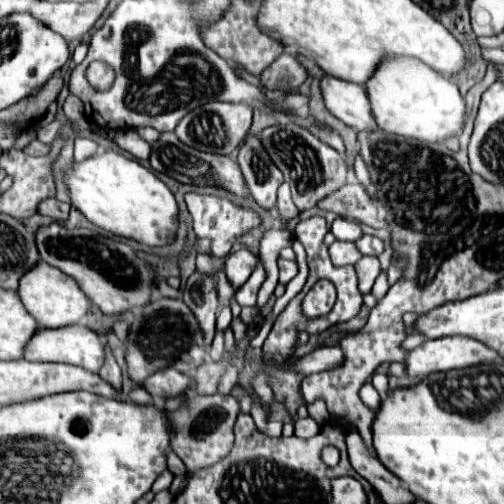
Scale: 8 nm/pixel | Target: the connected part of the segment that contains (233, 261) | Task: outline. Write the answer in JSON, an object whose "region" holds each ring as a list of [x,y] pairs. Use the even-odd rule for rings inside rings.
{"region":[[[246,248],[228,254],[226,262],[224,262],[224,272],[226,272],[230,284],[234,288],[240,288],[252,274],[254,264],[256,264],[256,256]]]}

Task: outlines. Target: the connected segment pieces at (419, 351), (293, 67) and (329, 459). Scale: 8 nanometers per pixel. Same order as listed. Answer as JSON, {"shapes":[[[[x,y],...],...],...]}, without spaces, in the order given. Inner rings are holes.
{"shapes":[[[[448,336],[426,340],[406,356],[406,376],[420,378],[438,370],[454,370],[496,360],[498,354],[472,338]]],[[[282,54],[278,60],[274,60],[262,74],[262,84],[270,90],[298,90],[298,86],[308,78],[308,70],[302,66],[302,62],[292,54]]],[[[326,446],[326,448],[322,448],[322,462],[326,464],[326,466],[336,466],[338,464],[338,460],[340,460],[340,454],[338,454],[338,450],[334,448],[334,446]]]]}

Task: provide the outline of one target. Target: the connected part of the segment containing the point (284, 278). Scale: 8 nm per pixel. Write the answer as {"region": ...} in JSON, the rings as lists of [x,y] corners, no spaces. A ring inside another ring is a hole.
{"region":[[[280,258],[280,282],[288,284],[296,274],[298,274],[296,260],[284,260],[284,258]]]}

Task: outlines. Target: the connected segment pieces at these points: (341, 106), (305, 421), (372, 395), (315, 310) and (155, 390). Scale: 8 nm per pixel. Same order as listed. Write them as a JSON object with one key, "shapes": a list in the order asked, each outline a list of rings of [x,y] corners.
{"shapes":[[[[324,76],[320,86],[326,108],[346,126],[358,132],[384,132],[374,120],[370,98],[364,86],[334,76]]],[[[298,418],[294,422],[294,434],[300,438],[310,438],[310,436],[316,436],[318,432],[320,432],[320,426],[312,418]]],[[[366,382],[364,386],[362,386],[362,390],[360,390],[360,400],[364,402],[364,406],[368,406],[370,410],[378,410],[380,408],[380,396],[378,396],[378,392],[374,390],[374,386],[370,384],[370,382]]],[[[326,279],[319,280],[312,288],[304,302],[302,302],[302,314],[306,318],[318,318],[326,316],[336,302],[336,288]]],[[[164,368],[164,370],[158,370],[156,374],[152,374],[150,378],[144,380],[144,388],[156,398],[156,400],[162,400],[166,396],[178,396],[178,394],[184,394],[188,388],[192,386],[192,380],[178,372],[178,370],[172,370],[172,368]]]]}

